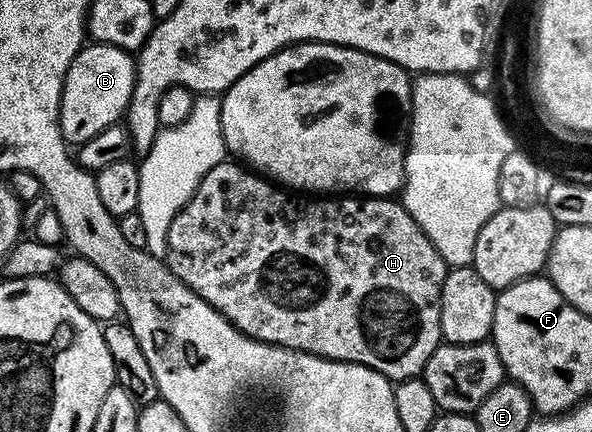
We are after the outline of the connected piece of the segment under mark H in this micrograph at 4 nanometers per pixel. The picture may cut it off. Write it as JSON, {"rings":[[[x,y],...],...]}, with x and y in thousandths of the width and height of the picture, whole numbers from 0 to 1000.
{"rings":[[[377,375],[358,384],[358,394],[345,403],[324,458],[301,488],[297,505],[291,505],[291,523],[284,523],[284,579],[277,595],[277,606],[291,625],[291,634],[297,634],[297,644],[304,644],[311,662],[345,690],[351,708],[378,727],[378,736],[385,736],[385,745],[392,745],[399,764],[429,787],[507,810],[549,833],[622,847],[660,884],[711,873],[718,863],[723,829],[730,829],[742,796],[748,794],[743,764],[743,681],[757,613],[736,579],[736,569],[730,569],[723,544],[716,542],[716,532],[691,500],[684,477],[666,458],[606,458],[598,449],[584,449],[576,458],[519,458],[458,421],[451,410],[407,377],[389,377],[395,380]]]}

